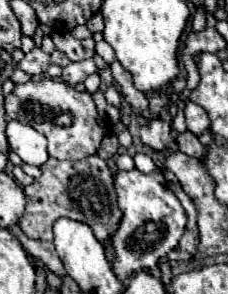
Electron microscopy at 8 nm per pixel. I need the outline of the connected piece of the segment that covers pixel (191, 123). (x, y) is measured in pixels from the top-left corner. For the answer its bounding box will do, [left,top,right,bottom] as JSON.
[184,102,210,136]

